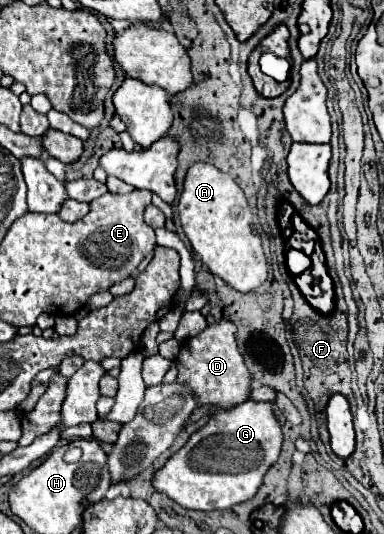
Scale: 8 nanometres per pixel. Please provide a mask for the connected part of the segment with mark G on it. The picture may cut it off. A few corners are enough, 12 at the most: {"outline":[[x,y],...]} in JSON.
{"outline":[[269,402],[213,414],[155,470],[189,510],[233,508],[279,456]]}

